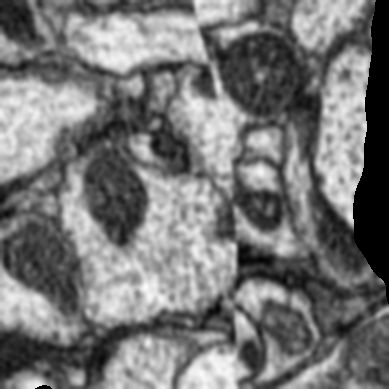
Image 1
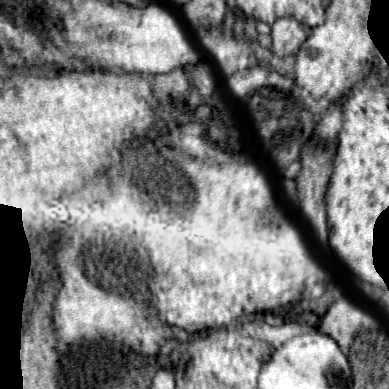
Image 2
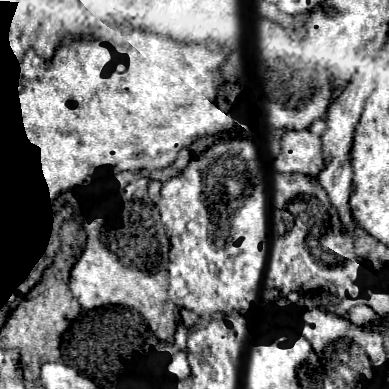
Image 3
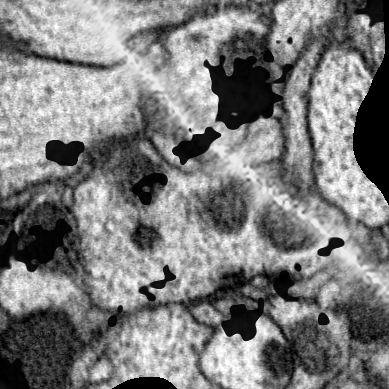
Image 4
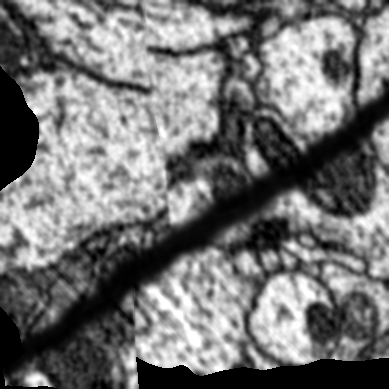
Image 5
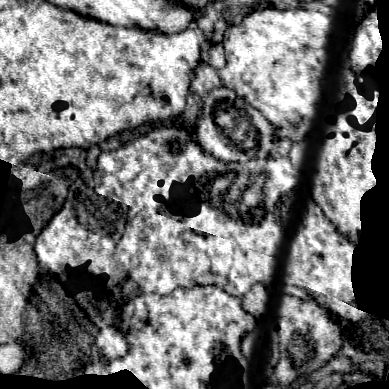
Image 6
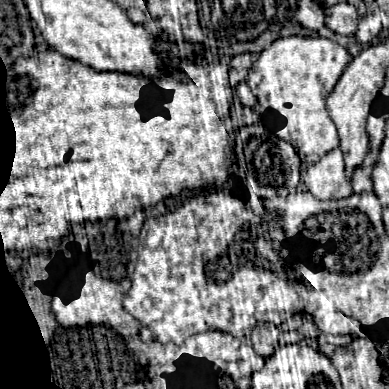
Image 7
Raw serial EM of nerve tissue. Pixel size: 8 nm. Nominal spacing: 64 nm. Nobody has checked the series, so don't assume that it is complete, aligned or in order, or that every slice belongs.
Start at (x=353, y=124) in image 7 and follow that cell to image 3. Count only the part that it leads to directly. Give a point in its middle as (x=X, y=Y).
(x=354, y=23)

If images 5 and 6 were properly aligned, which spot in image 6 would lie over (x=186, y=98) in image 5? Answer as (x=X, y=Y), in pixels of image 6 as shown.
(x=151, y=76)

